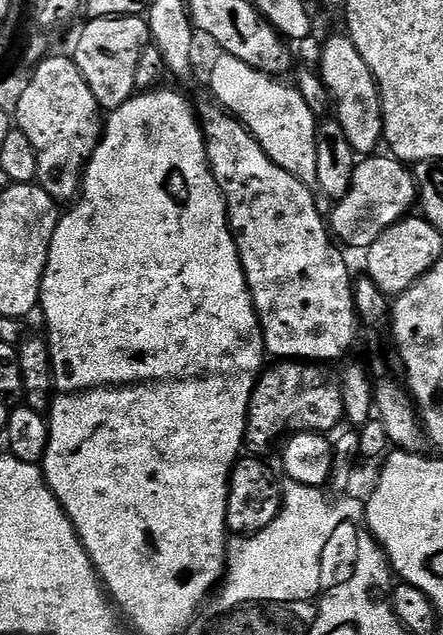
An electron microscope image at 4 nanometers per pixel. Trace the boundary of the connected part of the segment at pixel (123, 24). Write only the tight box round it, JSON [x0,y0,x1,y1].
[73,16,152,112]

